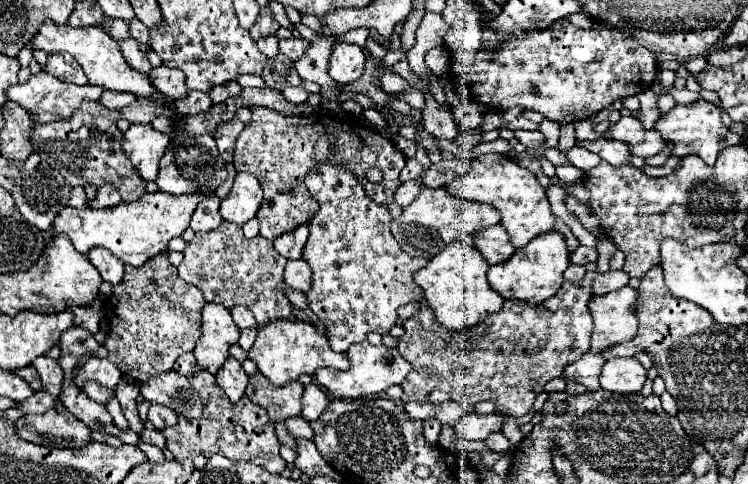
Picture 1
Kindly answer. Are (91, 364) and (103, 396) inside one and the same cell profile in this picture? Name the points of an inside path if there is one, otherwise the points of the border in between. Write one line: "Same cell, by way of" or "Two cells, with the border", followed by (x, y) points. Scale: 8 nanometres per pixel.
Two cells, with the border (82, 389), (86, 381), (92, 380), (98, 382), (99, 385), (103, 385), (108, 389), (114, 390)

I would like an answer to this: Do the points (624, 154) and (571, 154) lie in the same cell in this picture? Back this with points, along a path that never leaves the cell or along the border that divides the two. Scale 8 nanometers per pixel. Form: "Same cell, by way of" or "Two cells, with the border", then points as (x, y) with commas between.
Two cells, with the border (577, 146), (589, 149), (592, 153), (597, 153), (603, 160)

